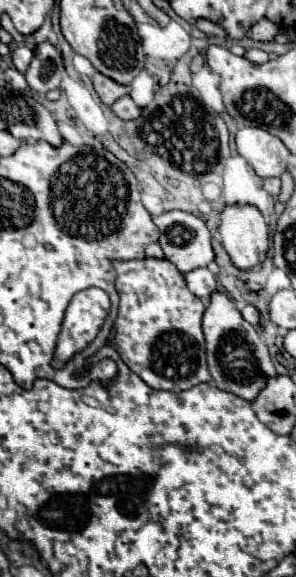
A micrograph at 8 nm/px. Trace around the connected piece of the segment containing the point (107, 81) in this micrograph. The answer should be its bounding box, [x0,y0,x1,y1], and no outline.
[93,73,131,105]

